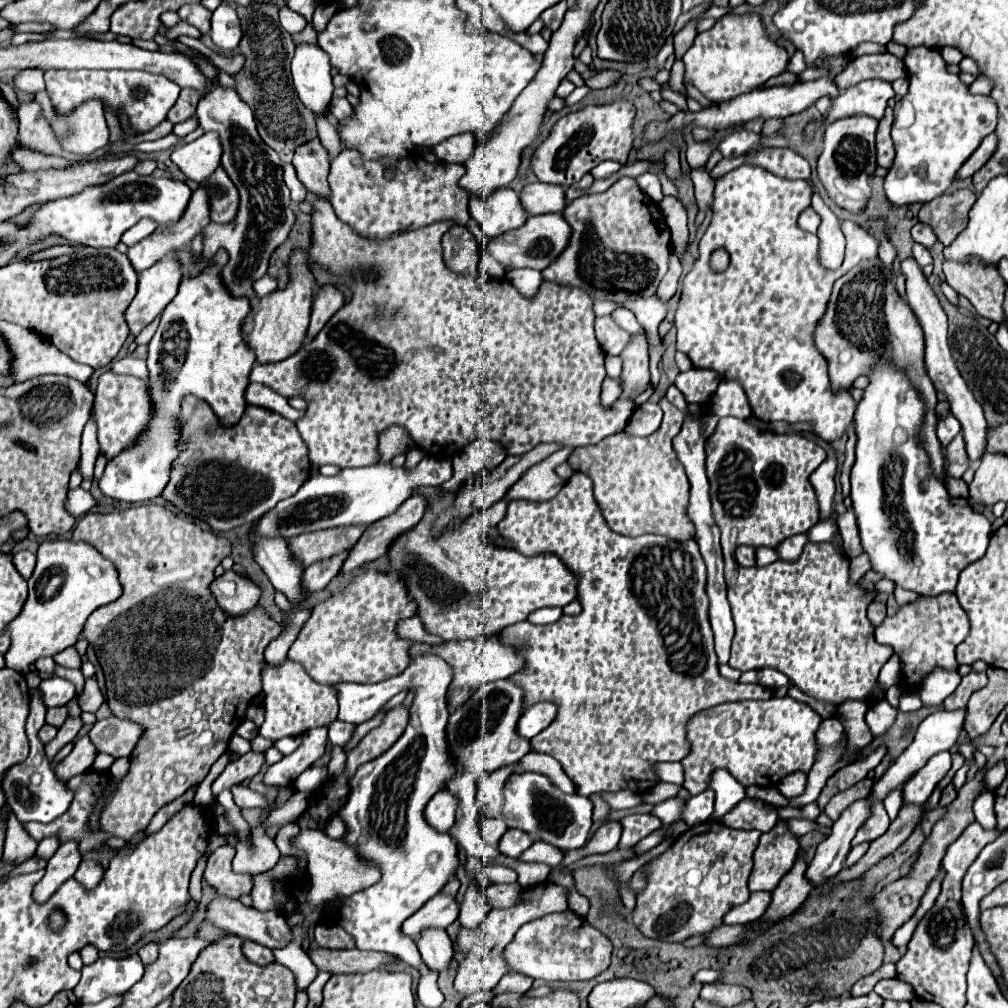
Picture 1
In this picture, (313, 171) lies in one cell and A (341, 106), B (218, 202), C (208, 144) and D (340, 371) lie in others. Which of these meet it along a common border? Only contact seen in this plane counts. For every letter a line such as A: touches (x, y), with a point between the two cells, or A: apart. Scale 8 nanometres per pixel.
A: apart
B: apart
C: apart
D: touches (316, 194)

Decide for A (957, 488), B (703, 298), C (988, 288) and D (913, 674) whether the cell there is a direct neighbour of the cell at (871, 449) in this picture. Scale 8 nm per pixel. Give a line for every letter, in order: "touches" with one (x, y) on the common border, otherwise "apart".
A: touches (950, 495)
B: touches (854, 412)
C: apart
D: touches (936, 595)

